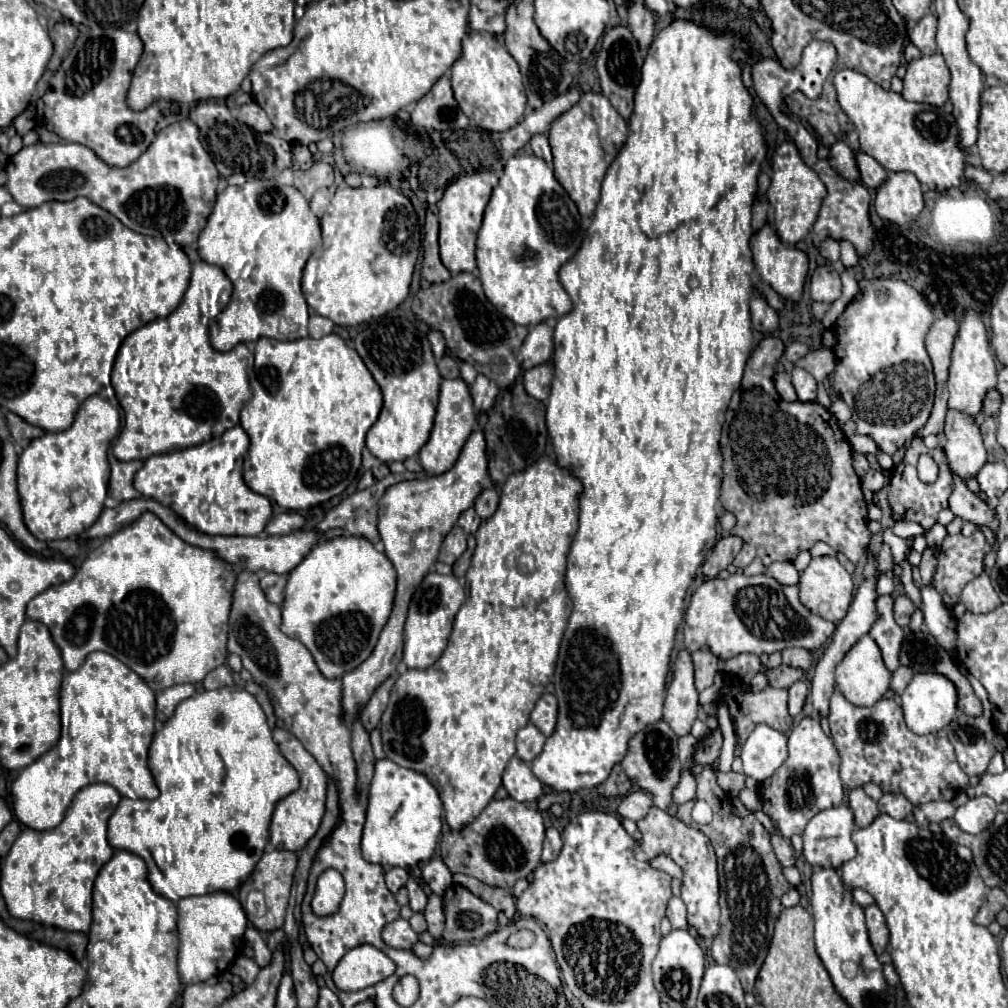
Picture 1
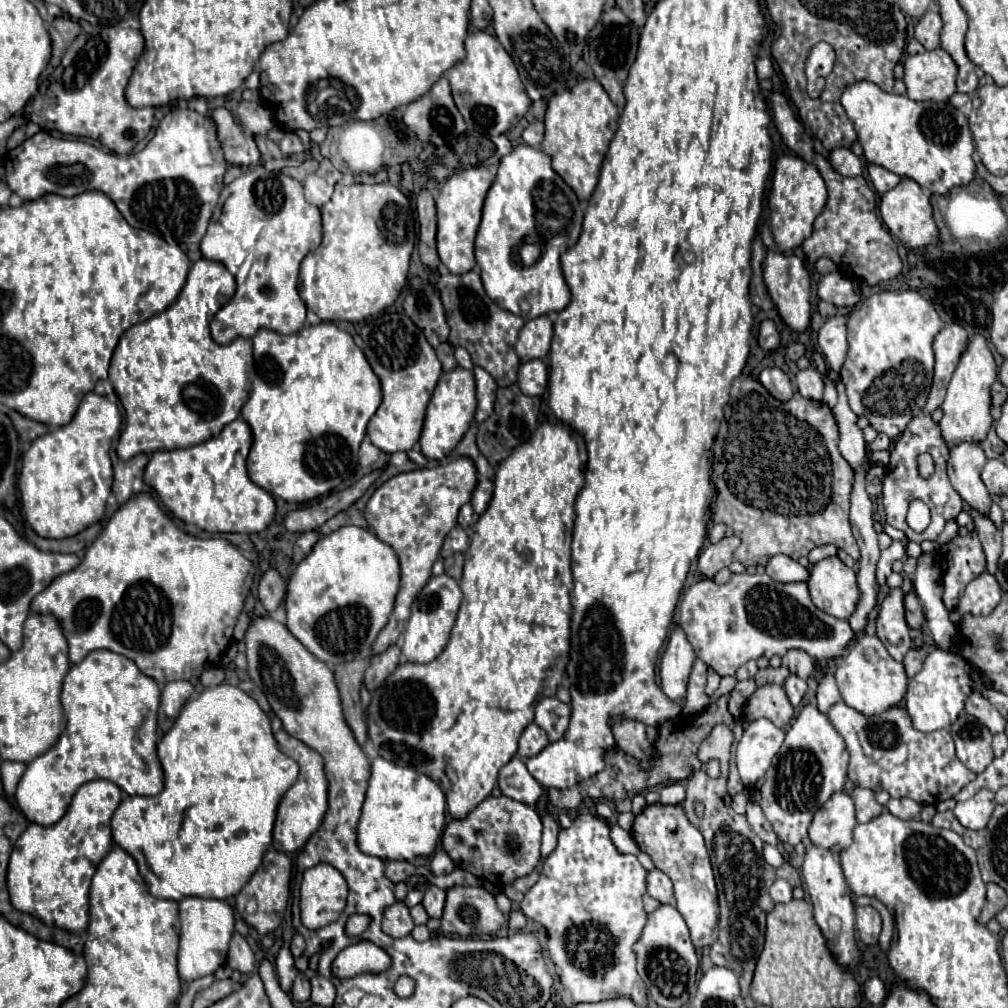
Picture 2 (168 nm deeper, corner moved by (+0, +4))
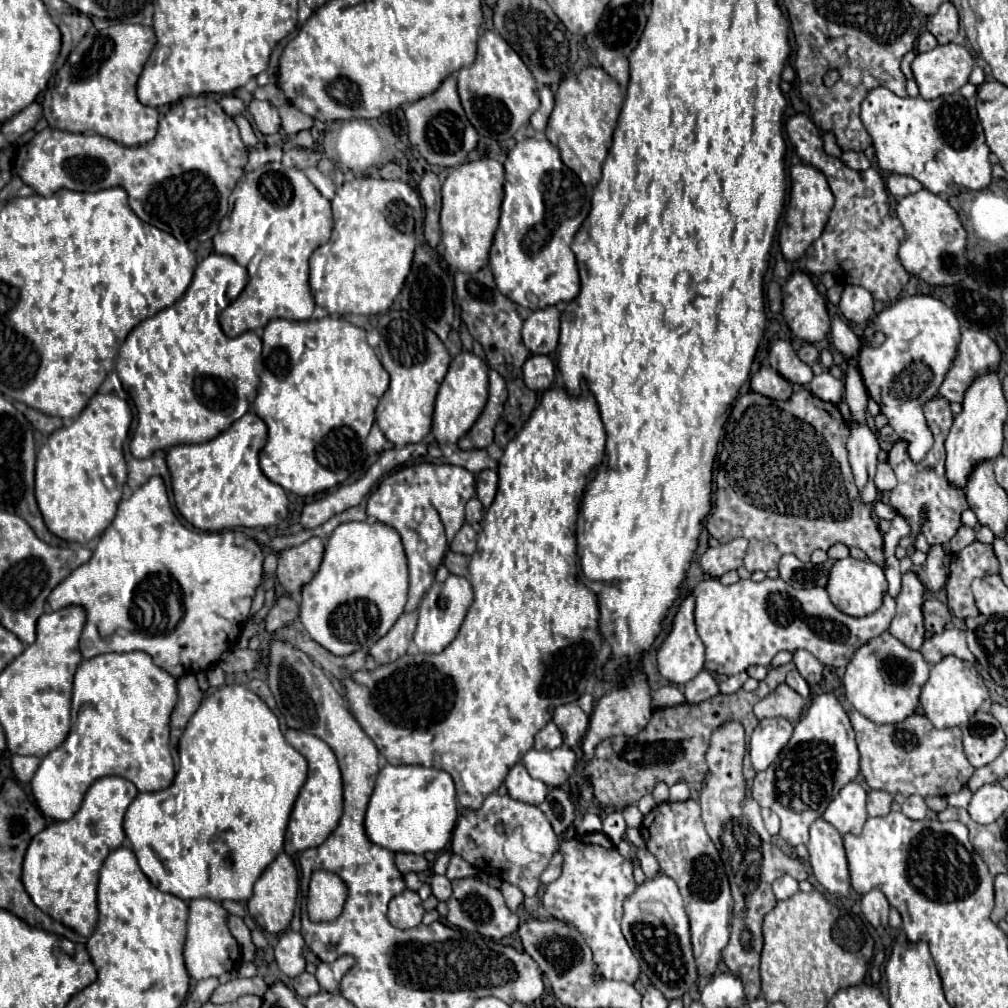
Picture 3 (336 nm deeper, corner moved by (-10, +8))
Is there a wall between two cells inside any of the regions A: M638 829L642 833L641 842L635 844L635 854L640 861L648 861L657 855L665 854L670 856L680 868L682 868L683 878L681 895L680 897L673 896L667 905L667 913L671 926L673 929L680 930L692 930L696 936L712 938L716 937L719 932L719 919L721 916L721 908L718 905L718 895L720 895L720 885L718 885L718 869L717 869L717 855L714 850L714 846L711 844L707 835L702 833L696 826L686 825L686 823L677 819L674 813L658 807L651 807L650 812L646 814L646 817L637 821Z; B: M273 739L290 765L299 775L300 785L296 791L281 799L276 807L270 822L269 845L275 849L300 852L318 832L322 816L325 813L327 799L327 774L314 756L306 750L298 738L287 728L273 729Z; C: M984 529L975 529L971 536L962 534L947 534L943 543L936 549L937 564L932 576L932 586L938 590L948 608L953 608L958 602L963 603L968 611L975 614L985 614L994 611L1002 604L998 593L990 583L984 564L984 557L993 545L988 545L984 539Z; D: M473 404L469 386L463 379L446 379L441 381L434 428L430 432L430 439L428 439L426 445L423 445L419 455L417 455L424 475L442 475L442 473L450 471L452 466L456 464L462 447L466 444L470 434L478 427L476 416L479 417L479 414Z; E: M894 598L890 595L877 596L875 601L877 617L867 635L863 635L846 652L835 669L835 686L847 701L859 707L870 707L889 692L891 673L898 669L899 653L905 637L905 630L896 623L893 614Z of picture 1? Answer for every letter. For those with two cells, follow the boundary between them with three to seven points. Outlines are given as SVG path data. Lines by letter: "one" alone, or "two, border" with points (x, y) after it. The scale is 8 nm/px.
A: two, border (681, 897), (685, 904), (686, 918), (690, 929)
B: one
C: two, border (982, 573), (974, 577), (961, 590), (959, 594), (960, 601)
D: one
E: two, border (869, 634), (879, 648), (883, 664), (890, 674)

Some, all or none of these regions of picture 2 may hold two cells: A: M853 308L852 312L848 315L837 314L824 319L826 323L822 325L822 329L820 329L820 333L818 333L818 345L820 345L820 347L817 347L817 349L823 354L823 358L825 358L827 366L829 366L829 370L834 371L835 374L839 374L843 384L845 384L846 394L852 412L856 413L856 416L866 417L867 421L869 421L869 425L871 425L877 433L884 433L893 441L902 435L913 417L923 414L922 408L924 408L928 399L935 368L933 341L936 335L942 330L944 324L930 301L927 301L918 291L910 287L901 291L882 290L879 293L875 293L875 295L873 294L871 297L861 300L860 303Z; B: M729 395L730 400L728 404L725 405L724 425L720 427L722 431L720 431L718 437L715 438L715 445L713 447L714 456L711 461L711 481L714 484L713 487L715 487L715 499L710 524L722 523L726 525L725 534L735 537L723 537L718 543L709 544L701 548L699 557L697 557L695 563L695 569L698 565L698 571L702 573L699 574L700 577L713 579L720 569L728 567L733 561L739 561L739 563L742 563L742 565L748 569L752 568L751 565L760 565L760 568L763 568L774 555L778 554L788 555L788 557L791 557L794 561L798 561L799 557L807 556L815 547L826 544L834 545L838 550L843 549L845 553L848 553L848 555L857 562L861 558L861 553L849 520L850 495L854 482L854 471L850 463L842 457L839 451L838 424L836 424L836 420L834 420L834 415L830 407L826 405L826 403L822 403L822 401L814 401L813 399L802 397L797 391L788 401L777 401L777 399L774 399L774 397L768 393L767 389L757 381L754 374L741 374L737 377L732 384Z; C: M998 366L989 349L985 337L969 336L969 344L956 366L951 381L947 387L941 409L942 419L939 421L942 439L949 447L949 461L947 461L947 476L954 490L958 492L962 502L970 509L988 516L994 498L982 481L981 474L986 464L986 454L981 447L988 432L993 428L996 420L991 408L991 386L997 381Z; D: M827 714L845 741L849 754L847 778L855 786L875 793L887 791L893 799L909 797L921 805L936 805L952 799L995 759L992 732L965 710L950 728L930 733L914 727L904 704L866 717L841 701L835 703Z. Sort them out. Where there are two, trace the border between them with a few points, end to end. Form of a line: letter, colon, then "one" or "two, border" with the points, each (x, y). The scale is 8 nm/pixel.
A: two, border (847, 315), (846, 355), (840, 367), (840, 373)
B: two, border (735, 536), (740, 542), (732, 553), (733, 560)
C: two, border (980, 444), (964, 441), (949, 448)
D: two, border (949, 728), (957, 758), (975, 774)

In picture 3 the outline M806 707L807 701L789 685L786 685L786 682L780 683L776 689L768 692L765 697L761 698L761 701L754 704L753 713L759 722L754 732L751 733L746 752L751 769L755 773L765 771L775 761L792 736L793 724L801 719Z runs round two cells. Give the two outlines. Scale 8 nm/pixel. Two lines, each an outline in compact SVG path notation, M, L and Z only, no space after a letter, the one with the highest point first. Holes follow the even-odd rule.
M782 682L776 689L761 698L761 701L754 704L753 713L758 720L784 717L790 723L795 724L801 719L806 707L807 701L789 685L786 685L786 682Z
M784 717L759 720L746 747L751 769L755 773L768 769L788 743L792 732L793 723Z

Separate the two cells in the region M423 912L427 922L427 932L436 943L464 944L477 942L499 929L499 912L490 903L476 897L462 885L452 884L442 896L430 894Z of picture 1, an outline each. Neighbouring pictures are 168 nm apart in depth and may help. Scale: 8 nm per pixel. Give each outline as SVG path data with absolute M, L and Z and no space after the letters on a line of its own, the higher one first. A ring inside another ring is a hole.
M452 884L443 893L445 916L443 943L477 942L499 929L499 912L462 885Z
M430 894L427 899L426 910L423 912L427 922L427 932L435 939L436 943L439 943L443 940L443 931L445 928L442 897Z

